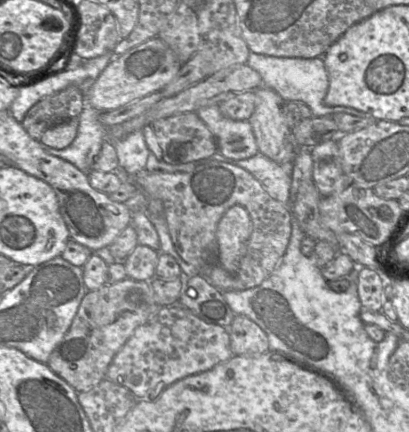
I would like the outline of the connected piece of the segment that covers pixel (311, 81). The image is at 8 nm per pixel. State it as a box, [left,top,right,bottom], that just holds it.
[246,51,371,117]

